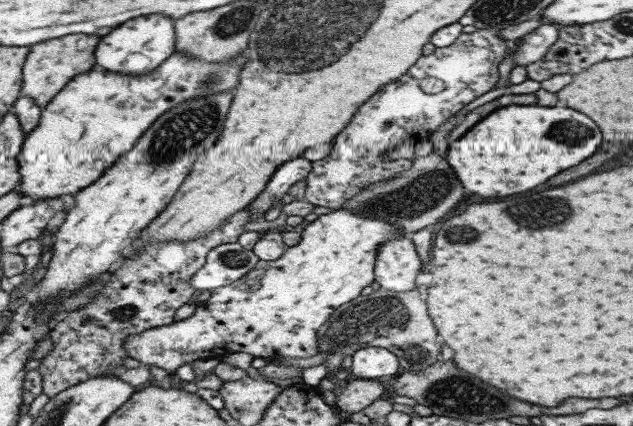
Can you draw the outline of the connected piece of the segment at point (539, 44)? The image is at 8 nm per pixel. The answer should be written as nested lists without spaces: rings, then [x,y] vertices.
[[[543,22],[531,32],[522,36],[519,41],[505,41],[507,44],[507,54],[511,54],[515,66],[527,66],[531,62],[537,62],[545,56],[547,48],[551,46],[557,38],[557,33],[561,24],[549,24]]]

